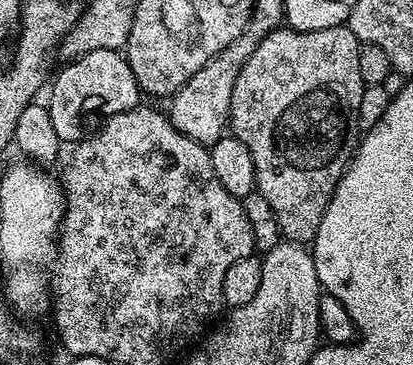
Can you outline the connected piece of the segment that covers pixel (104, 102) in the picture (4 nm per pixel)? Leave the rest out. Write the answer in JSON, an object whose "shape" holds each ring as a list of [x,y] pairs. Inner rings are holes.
{"shape":[[[102,49],[101,51],[89,51],[83,57],[76,57],[66,62],[67,66],[60,71],[50,82],[51,98],[45,101],[49,113],[49,123],[53,123],[53,131],[61,143],[78,143],[84,140],[83,120],[86,119],[87,113],[103,113],[110,115],[129,111],[140,104],[141,94],[139,85],[135,82],[135,76],[131,73],[131,68],[127,66],[127,60],[122,52],[113,49]]]}

